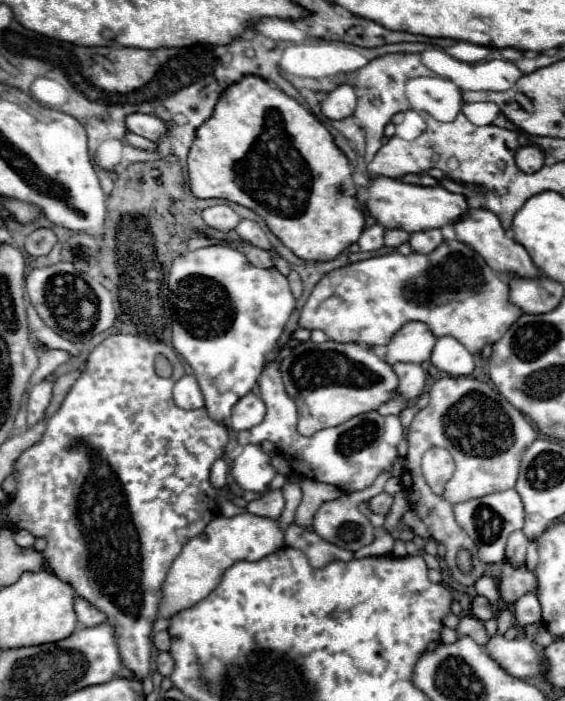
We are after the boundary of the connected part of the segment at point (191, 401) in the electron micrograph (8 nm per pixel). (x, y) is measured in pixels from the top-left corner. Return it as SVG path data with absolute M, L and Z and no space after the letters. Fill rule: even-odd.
M183 376L173 388L173 402L183 410L203 408L203 394L195 376Z

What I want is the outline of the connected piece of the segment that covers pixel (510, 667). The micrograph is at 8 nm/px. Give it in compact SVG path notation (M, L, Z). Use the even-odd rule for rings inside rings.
M495 634L485 644L485 652L515 678L529 678L543 672L543 656L529 638L505 640Z

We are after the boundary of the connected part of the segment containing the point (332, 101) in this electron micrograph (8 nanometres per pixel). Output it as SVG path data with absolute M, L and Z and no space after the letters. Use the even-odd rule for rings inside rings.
M341 84L333 92L329 92L327 98L321 102L321 112L331 120L343 120L353 116L355 104L357 104L357 96L353 88L347 84Z

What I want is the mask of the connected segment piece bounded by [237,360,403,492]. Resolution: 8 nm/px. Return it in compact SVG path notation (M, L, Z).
M273 360L265 366L259 376L259 396L267 406L267 416L261 424L239 432L237 440L241 446L261 444L265 440L273 442L277 450L289 460L293 472L301 478L311 478L317 482L333 484L343 492L355 492L371 486L375 478L387 470L397 458L397 446L403 440L403 426L399 416L379 416L377 412L367 412L355 416L339 426L319 430L315 436L305 438L297 432L297 404L287 396L283 388L283 378L279 376L279 362Z

